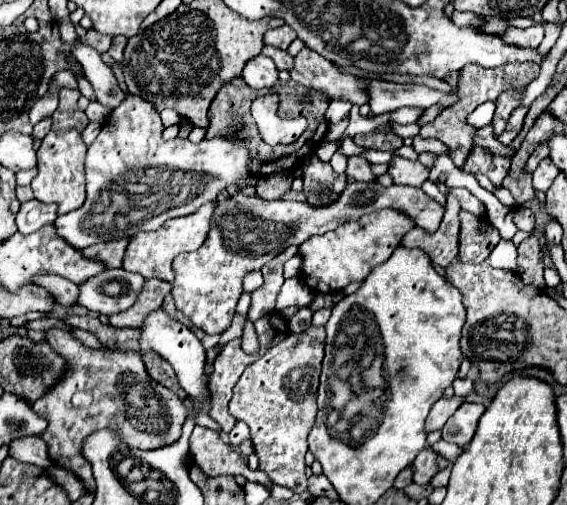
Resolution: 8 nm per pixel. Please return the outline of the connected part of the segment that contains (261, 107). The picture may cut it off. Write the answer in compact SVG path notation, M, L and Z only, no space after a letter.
M270 95L258 97L252 103L252 117L260 131L260 137L268 145L290 145L306 130L307 121L304 117L299 118L299 122L280 119L276 115L276 105L278 105L278 99L270 99Z

